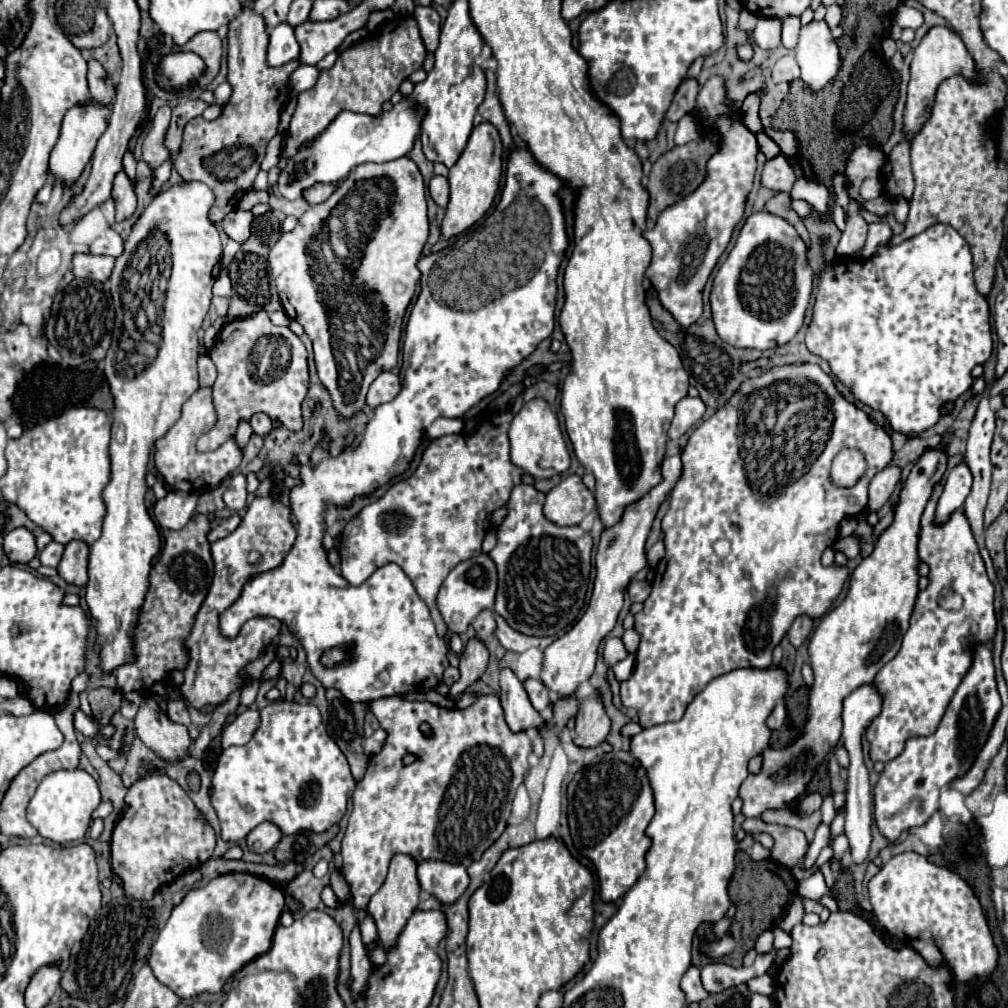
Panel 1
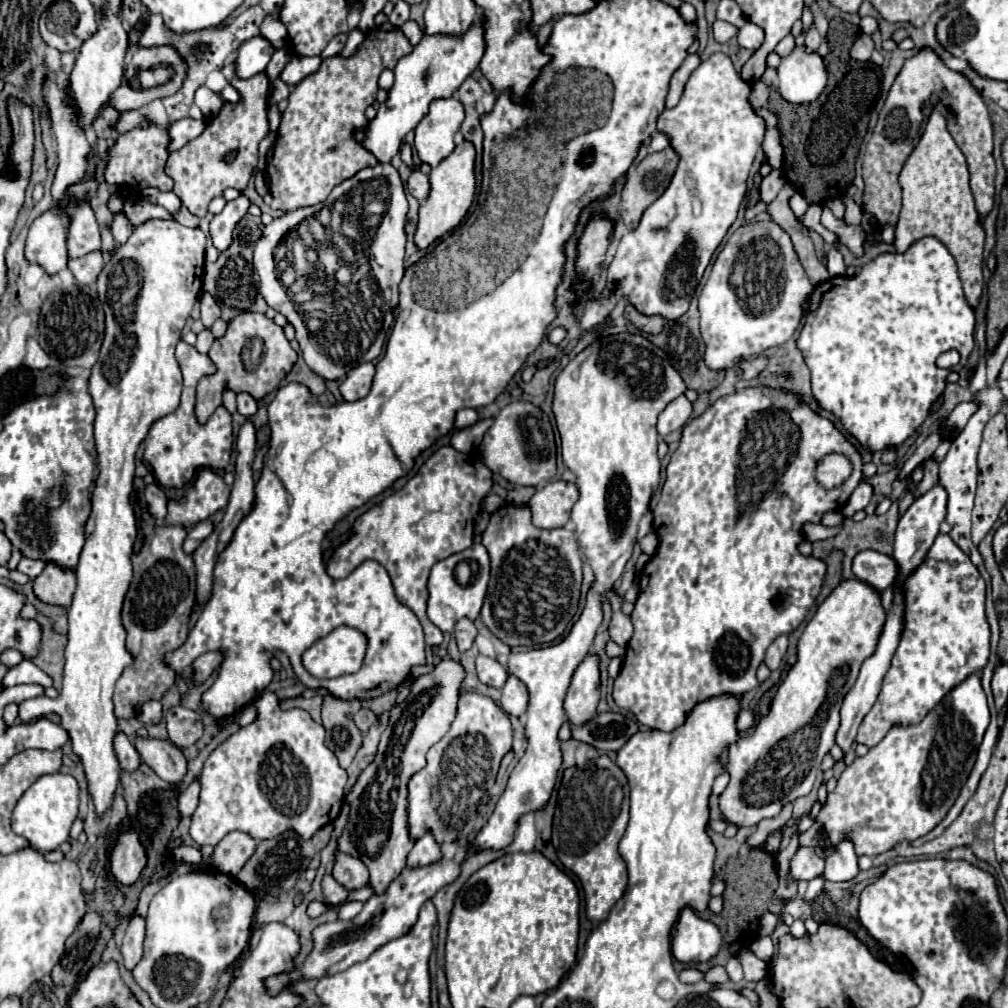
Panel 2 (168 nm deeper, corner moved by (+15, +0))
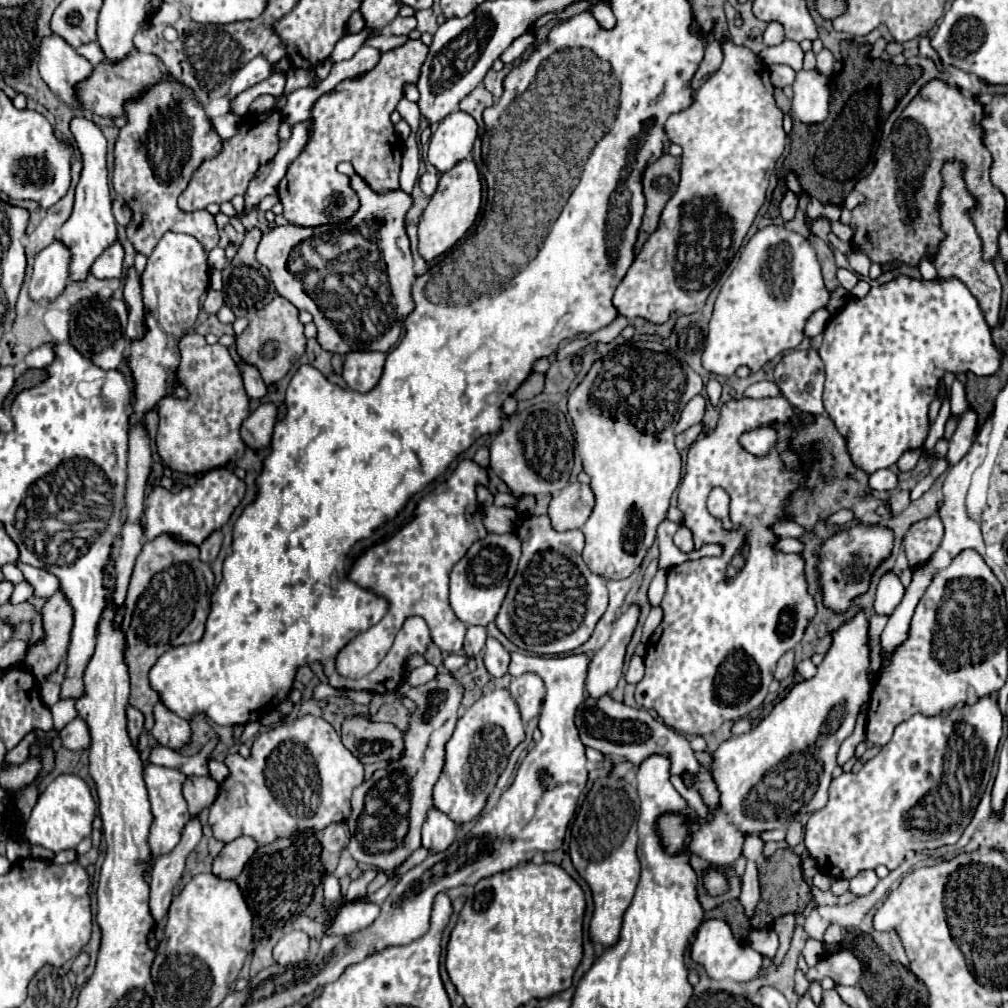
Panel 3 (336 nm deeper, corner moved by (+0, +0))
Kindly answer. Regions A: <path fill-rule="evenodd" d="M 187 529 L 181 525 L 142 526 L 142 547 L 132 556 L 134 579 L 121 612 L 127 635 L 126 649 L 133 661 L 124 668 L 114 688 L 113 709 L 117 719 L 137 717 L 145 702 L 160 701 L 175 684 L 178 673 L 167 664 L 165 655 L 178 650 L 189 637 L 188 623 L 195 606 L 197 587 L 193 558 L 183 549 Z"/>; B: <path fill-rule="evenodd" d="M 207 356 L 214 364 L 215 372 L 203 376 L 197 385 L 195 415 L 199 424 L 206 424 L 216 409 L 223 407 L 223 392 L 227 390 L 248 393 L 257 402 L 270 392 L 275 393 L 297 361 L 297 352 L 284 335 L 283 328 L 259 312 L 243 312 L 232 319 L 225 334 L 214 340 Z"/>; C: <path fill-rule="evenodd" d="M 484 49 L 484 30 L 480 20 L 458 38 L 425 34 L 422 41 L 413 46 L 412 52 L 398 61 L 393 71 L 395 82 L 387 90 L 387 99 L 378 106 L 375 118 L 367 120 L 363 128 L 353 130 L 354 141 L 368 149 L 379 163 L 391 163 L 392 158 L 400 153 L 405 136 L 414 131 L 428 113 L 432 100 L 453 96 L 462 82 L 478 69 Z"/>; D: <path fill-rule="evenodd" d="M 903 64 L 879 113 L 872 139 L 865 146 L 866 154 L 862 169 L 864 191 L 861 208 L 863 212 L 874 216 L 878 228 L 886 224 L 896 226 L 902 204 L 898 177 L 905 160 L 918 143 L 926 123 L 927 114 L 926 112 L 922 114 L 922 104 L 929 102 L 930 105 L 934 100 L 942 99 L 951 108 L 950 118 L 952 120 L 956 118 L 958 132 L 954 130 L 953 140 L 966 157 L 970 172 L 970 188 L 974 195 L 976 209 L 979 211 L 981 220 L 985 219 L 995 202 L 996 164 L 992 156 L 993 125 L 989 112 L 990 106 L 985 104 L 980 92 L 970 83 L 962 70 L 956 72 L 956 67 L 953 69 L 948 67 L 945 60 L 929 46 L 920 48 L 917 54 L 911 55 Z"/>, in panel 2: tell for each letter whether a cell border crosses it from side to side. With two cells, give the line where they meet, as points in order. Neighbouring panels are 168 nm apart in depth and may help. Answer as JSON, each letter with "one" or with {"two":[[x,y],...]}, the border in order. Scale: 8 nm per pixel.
{"A":"one","B":"one","C":"one","D":"one"}

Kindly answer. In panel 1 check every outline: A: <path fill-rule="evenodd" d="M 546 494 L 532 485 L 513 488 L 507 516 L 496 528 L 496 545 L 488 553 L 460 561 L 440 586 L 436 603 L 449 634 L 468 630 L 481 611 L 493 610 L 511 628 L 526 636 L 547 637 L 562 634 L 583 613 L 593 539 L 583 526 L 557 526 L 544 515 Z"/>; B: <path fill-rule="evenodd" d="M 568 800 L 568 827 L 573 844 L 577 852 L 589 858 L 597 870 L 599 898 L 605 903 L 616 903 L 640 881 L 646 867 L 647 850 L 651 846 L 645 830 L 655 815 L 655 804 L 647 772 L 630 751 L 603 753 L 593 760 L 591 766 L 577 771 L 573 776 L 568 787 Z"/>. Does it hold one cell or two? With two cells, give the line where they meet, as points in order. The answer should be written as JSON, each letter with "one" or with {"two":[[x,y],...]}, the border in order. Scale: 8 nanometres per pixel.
{"A":{"two":[[488,552],[497,570],[497,590],[493,609]]},"B":"one"}

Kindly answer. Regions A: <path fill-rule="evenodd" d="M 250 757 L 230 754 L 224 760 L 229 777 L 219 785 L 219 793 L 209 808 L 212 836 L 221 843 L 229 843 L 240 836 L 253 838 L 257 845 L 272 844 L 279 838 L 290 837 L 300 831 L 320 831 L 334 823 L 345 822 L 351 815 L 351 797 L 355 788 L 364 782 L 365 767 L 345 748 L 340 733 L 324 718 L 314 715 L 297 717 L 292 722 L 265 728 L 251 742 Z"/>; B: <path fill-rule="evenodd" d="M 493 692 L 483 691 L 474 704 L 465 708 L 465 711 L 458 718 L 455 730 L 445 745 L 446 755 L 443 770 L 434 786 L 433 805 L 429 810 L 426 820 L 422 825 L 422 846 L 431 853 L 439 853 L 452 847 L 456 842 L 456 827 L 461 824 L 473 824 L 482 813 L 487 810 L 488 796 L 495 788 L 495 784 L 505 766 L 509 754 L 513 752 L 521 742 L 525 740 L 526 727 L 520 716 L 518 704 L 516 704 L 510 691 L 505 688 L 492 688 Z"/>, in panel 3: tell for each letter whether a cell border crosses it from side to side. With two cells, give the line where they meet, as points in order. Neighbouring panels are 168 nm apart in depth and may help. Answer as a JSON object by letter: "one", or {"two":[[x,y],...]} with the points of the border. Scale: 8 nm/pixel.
{"A":"one","B":{"two":[[434,807],[442,811],[456,826]]}}

